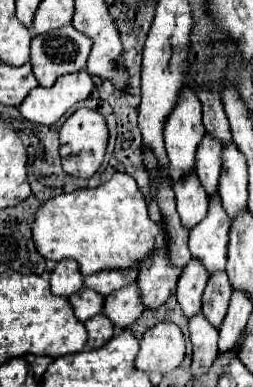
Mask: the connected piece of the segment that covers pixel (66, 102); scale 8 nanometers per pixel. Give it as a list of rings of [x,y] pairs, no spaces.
[[[87,70],[65,74],[57,78],[51,88],[33,88],[19,110],[29,122],[55,124],[73,104],[85,100],[93,86],[93,78]]]

